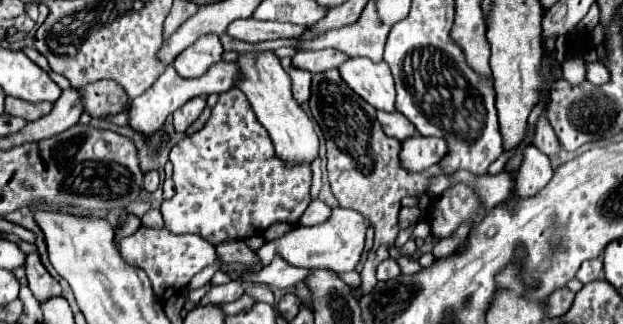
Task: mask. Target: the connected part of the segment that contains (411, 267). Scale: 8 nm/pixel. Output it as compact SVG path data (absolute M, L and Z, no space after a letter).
M399 256L399 258L397 258L397 264L401 266L401 272L403 272L403 274L415 274L415 272L421 268L419 262L413 260L411 256Z

